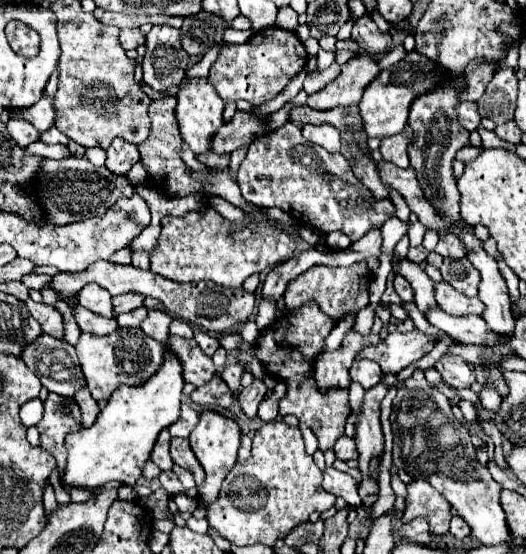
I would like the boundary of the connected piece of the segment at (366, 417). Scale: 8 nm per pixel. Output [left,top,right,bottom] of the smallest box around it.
[355,383,387,477]

